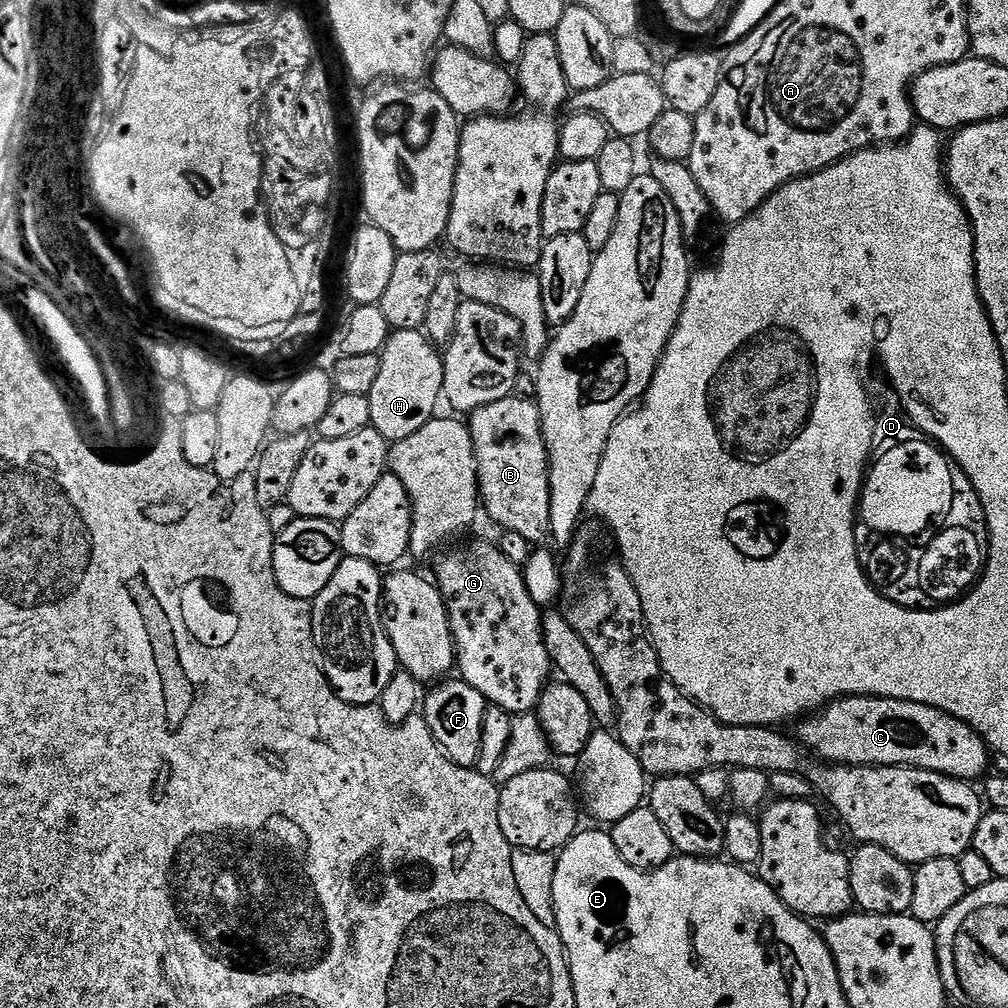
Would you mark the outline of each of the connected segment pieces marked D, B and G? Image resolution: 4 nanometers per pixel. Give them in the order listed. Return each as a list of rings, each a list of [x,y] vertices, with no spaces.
[[[868,348],[864,356],[856,364],[856,377],[860,379],[860,392],[864,392],[864,404],[868,404],[868,448],[862,450],[862,463],[860,464],[860,481],[854,482],[854,499],[852,508],[854,510],[854,539],[852,540],[852,552],[854,558],[858,558],[860,566],[860,576],[866,578],[868,589],[874,590],[874,578],[872,578],[872,568],[868,568],[868,560],[876,560],[880,552],[868,552],[868,544],[888,544],[888,536],[884,532],[876,532],[872,524],[868,524],[868,516],[864,516],[864,496],[868,496],[868,484],[872,484],[872,472],[876,472],[876,464],[888,456],[888,452],[896,452],[896,448],[904,448],[904,444],[924,444],[924,448],[932,448],[936,456],[944,456],[964,480],[968,480],[968,488],[972,488],[972,496],[976,496],[976,504],[980,504],[980,520],[984,520],[984,540],[980,540],[980,568],[972,572],[972,580],[964,584],[964,590],[954,593],[953,596],[944,596],[943,602],[940,600],[928,600],[928,604],[900,604],[902,610],[907,610],[912,616],[936,616],[942,610],[957,608],[958,602],[972,600],[975,592],[980,592],[980,584],[986,582],[988,568],[994,566],[994,521],[988,520],[988,503],[985,496],[980,496],[978,481],[972,480],[970,466],[965,466],[960,456],[956,456],[953,448],[948,448],[948,443],[940,440],[939,434],[928,432],[924,424],[919,424],[916,416],[912,416],[912,408],[904,404],[904,392],[896,388],[896,380],[892,380],[892,372],[888,372],[888,360],[884,360],[884,352],[880,348]]]
[[[513,394],[498,402],[490,402],[490,406],[482,406],[471,413],[467,425],[474,442],[483,511],[488,511],[489,518],[501,524],[504,532],[522,534],[522,538],[526,538],[533,546],[543,545],[544,539],[553,531],[550,526],[550,474],[540,407],[536,405],[535,399],[523,400],[520,394]]]
[[[480,540],[477,544],[446,553],[436,564],[434,583],[446,602],[459,679],[474,686],[474,690],[478,690],[493,708],[513,714],[532,712],[540,702],[550,680],[548,675],[553,675],[554,667],[543,640],[542,608],[530,598],[530,590],[526,590],[521,565],[510,562],[495,543]]]

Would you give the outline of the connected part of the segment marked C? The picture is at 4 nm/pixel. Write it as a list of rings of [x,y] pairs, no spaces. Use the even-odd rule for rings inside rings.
[[[845,696],[842,700],[831,701],[823,710],[801,719],[798,727],[800,727],[798,733],[800,743],[808,749],[809,753],[830,764],[921,768],[927,772],[937,772],[965,782],[976,782],[976,779],[979,781],[990,768],[988,743],[966,722],[938,710],[932,704],[883,700],[877,696]]]

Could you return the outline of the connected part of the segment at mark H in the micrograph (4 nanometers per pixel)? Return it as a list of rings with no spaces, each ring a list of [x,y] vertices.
[[[393,331],[384,343],[384,351],[380,353],[382,370],[378,370],[378,379],[374,381],[374,390],[367,396],[370,402],[371,427],[378,430],[385,440],[395,442],[402,438],[410,438],[414,430],[422,430],[437,415],[436,403],[439,405],[444,391],[444,358],[437,345],[428,339],[423,331]]]

